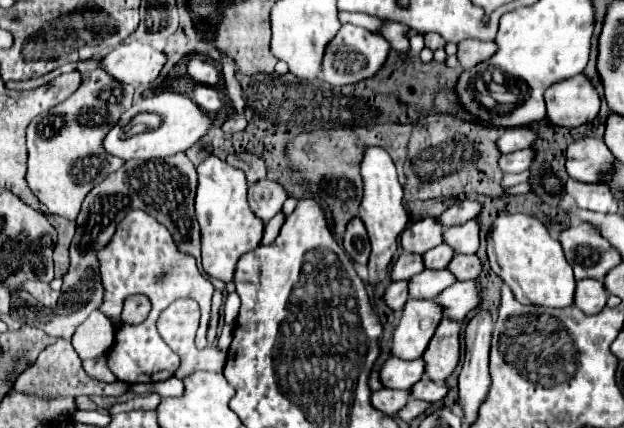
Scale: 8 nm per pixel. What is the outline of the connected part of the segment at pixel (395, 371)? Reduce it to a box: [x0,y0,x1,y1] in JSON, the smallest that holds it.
[380,356,424,390]

